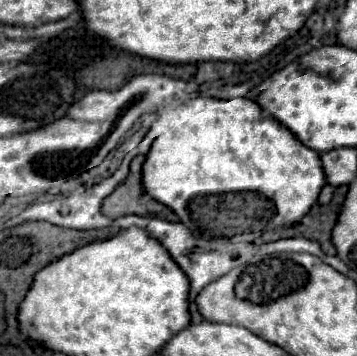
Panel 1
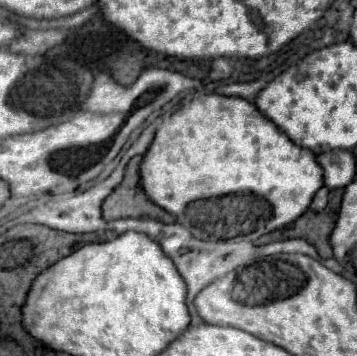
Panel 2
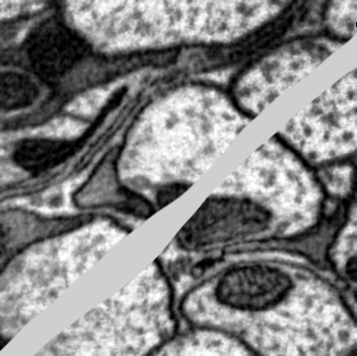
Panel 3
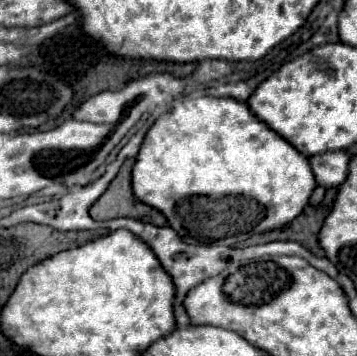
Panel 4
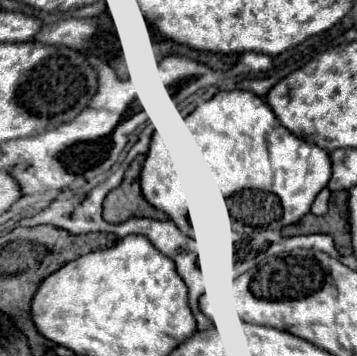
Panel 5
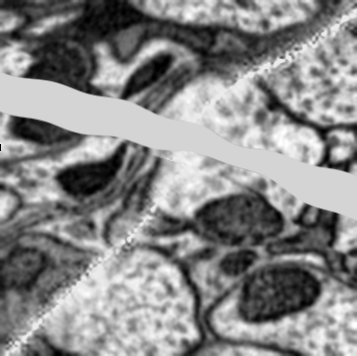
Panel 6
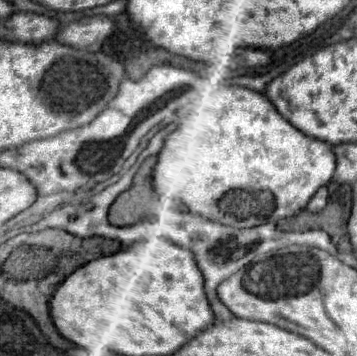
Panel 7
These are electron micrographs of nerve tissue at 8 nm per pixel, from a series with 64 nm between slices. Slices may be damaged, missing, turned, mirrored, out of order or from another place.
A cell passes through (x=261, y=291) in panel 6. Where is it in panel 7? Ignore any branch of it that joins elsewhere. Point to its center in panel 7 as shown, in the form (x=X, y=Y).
(x=307, y=291)

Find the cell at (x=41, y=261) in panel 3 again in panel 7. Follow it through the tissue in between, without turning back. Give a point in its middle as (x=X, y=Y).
(x=137, y=293)

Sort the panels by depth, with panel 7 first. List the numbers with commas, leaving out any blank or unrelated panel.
7, 5, 6, 2, 1, 4, 3

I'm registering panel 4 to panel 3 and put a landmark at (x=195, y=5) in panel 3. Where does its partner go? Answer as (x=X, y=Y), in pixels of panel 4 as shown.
(x=212, y=21)

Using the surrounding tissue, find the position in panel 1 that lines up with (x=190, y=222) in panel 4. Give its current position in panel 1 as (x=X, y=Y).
(x=197, y=220)

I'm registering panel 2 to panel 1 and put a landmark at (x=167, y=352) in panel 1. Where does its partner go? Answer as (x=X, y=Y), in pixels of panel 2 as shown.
(x=160, y=354)

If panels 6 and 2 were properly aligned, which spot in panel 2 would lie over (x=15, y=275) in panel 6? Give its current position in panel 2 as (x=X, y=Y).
(x=13, y=261)

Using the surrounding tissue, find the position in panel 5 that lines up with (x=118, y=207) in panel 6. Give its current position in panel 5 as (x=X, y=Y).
(x=111, y=182)

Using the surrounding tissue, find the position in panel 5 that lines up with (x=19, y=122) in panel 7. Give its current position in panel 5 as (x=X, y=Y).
(x=6, y=121)

